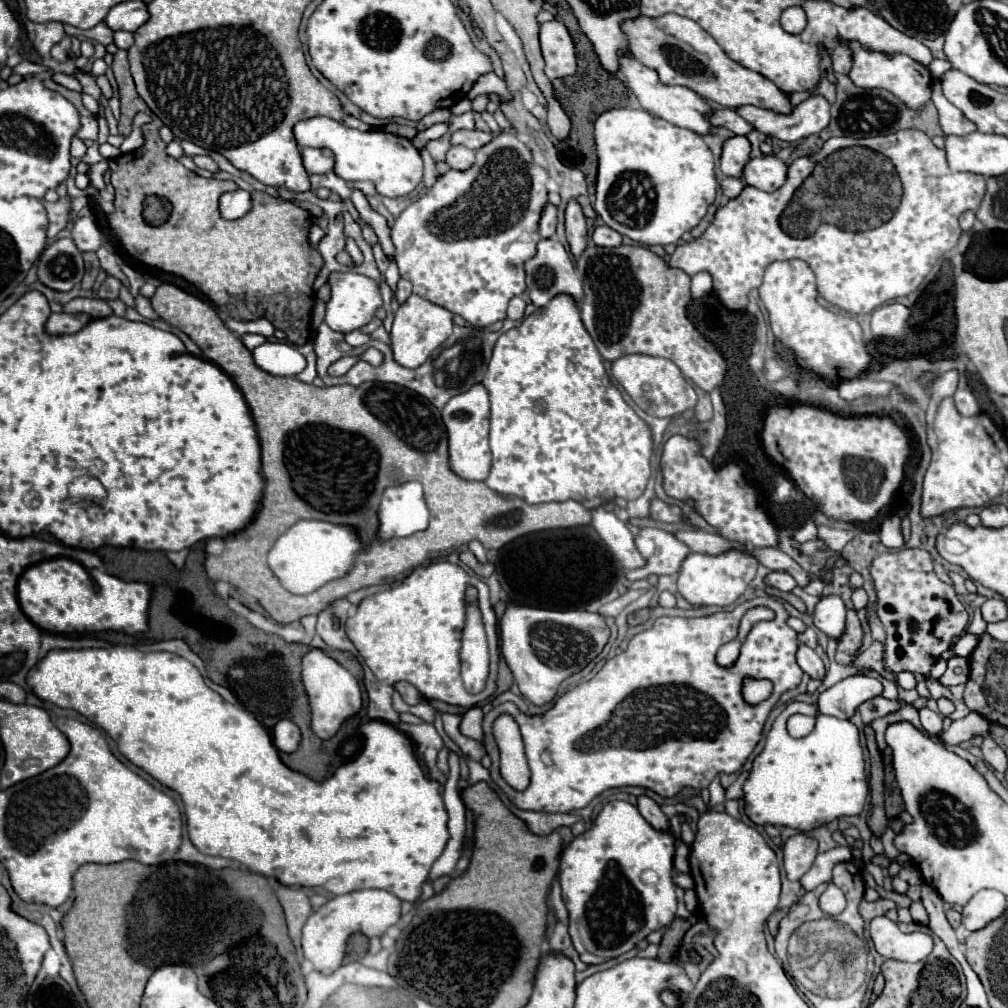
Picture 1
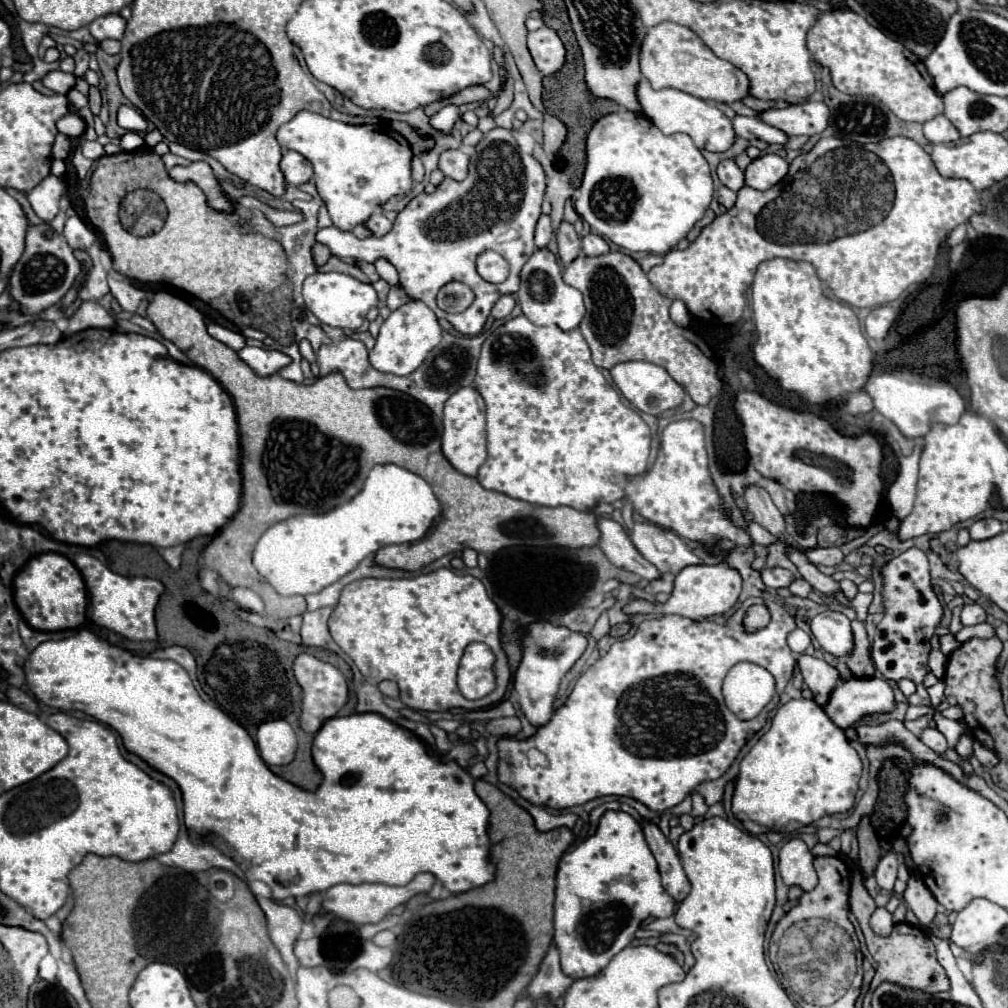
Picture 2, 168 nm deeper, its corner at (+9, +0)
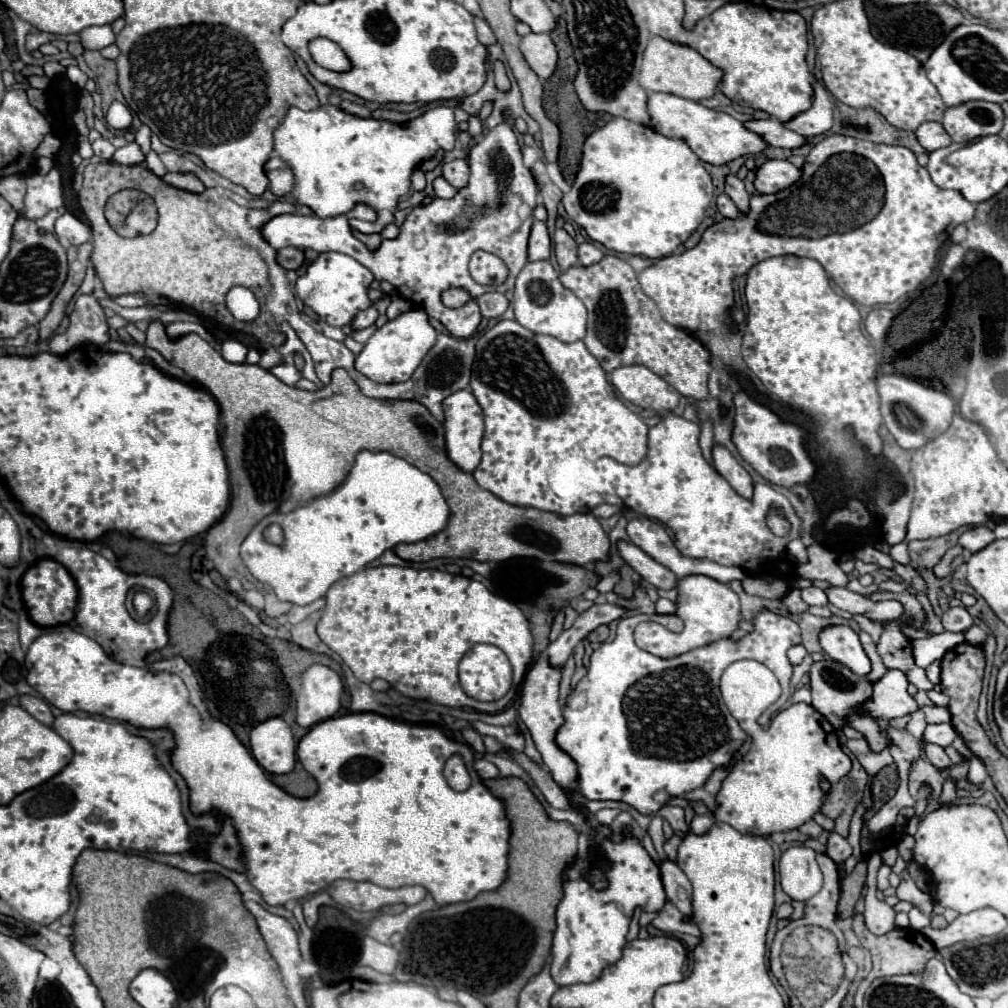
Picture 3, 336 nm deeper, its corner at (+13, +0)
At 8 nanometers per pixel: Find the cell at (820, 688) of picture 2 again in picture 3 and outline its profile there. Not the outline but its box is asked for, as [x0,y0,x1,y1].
[811,661,891,753]

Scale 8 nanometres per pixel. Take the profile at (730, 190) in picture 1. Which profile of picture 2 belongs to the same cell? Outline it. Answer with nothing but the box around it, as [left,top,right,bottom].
[717,187,737,207]

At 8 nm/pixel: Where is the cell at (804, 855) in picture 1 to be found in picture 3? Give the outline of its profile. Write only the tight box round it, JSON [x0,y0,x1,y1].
[779,845,823,901]

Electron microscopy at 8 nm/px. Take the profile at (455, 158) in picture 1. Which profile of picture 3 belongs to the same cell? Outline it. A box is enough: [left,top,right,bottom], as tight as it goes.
[443,159,469,189]

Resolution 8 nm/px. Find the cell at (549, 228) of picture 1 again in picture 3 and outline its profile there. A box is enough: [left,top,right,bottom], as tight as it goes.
[529,221,551,261]

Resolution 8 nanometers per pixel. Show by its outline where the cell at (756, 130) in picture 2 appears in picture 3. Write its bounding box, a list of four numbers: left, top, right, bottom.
[745,119,807,149]

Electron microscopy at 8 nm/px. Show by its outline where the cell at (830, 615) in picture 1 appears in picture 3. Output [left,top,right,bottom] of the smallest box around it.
[821,625,871,675]

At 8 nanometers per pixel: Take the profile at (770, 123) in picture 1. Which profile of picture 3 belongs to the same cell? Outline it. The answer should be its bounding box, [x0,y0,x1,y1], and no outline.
[785,79,833,137]

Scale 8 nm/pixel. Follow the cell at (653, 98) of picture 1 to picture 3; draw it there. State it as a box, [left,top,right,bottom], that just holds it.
[647,93,767,165]

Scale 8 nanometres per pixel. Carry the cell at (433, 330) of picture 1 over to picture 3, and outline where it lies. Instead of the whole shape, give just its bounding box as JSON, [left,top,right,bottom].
[355,309,437,383]

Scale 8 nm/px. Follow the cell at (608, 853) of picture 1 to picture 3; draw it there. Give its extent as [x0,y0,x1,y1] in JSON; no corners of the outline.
[551,835,667,987]

